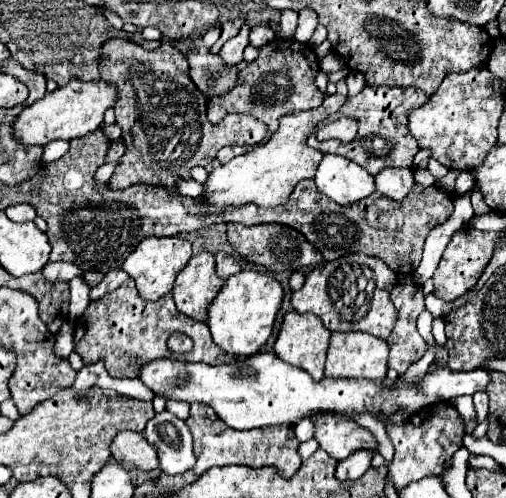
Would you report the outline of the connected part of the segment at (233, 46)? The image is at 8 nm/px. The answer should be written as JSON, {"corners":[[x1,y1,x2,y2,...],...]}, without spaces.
{"corners":[[242,26,240,32,222,46,220,58,224,62,224,68,232,68,234,64,242,62,242,52,248,46,248,32,250,32,250,28,248,26]]}

